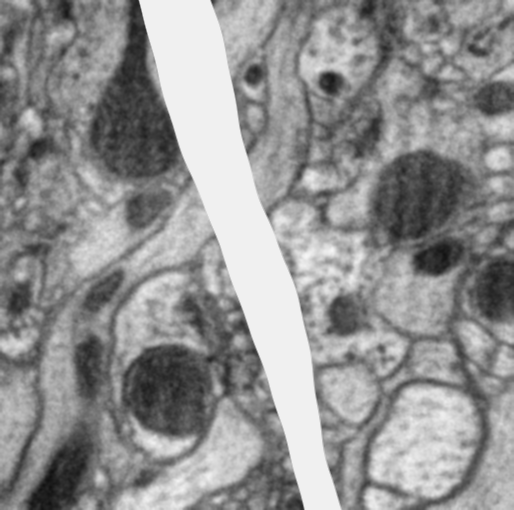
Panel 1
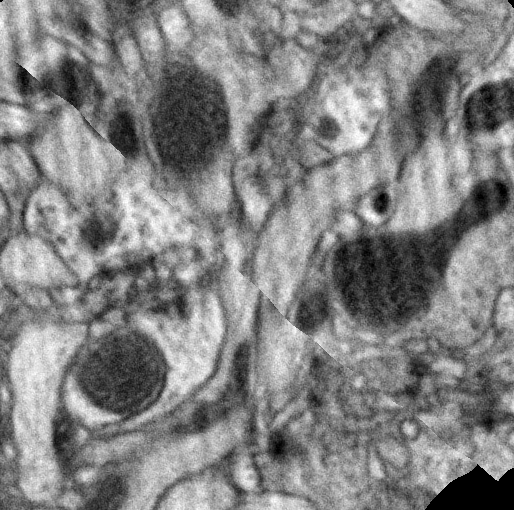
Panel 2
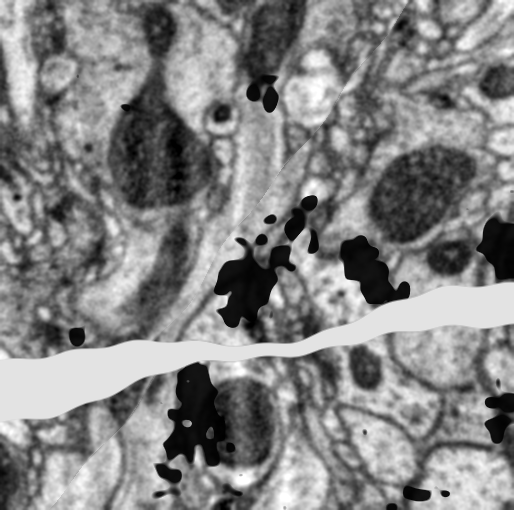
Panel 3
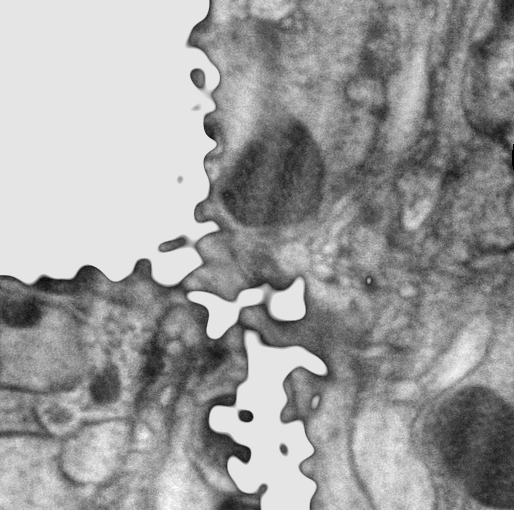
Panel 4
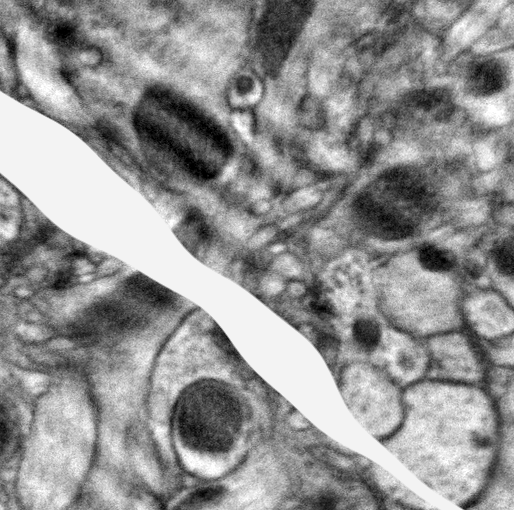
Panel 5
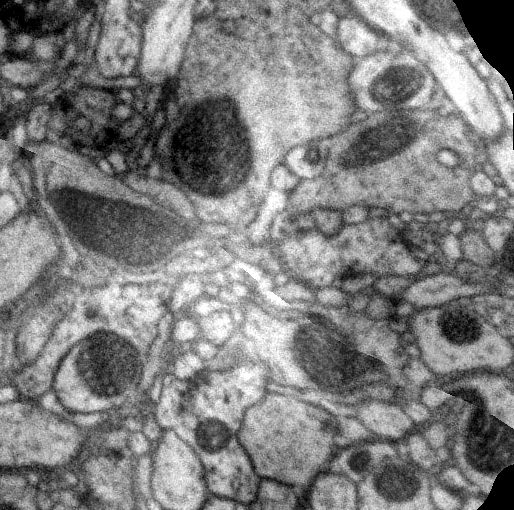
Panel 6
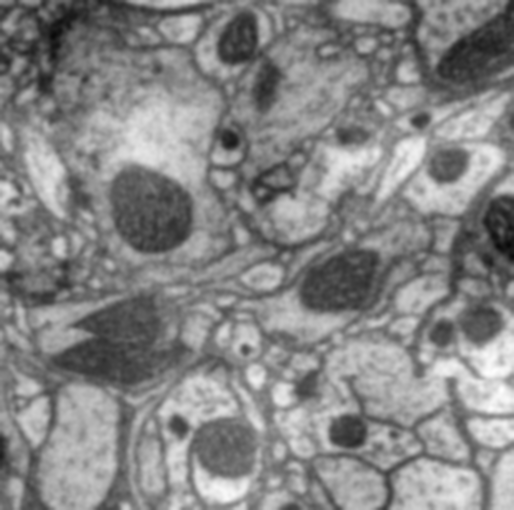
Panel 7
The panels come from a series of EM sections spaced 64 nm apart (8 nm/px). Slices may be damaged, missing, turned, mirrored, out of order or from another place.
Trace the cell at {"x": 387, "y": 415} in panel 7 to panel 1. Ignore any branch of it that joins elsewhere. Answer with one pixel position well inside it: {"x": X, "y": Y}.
{"x": 419, "y": 293}

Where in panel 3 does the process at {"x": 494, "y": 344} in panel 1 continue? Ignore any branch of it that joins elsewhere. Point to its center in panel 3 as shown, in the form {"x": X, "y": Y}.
{"x": 500, "y": 369}

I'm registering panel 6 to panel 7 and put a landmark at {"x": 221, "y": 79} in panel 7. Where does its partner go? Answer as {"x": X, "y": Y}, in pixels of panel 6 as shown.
{"x": 350, "y": 104}

